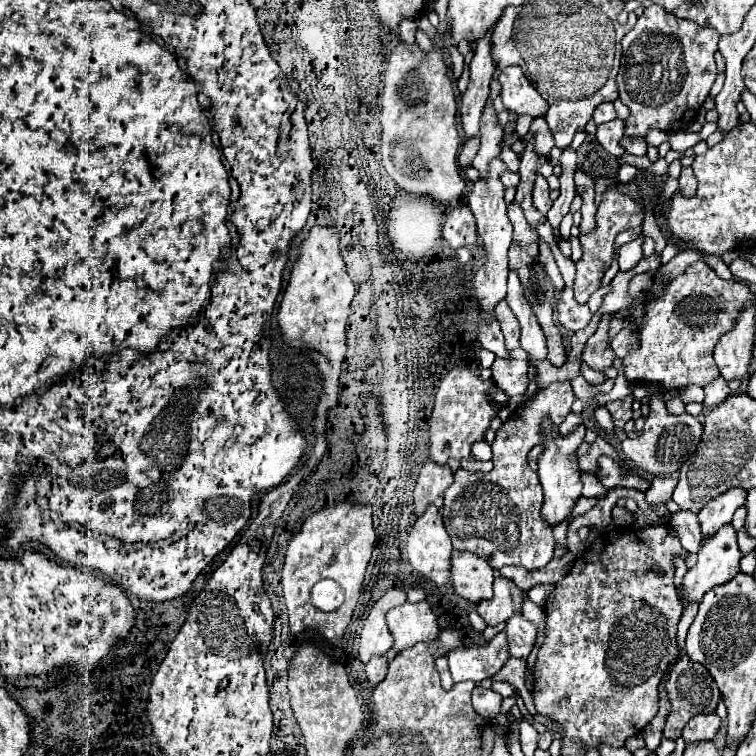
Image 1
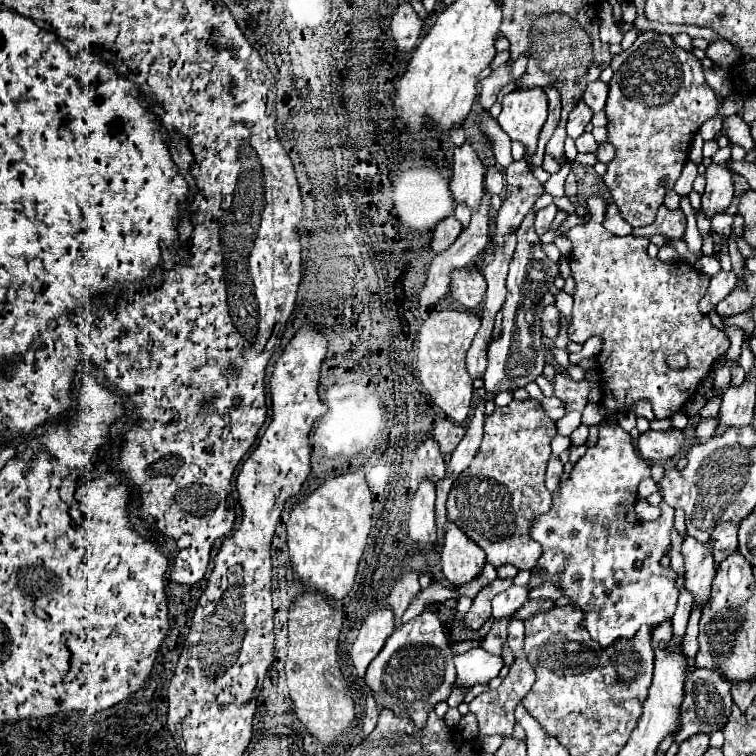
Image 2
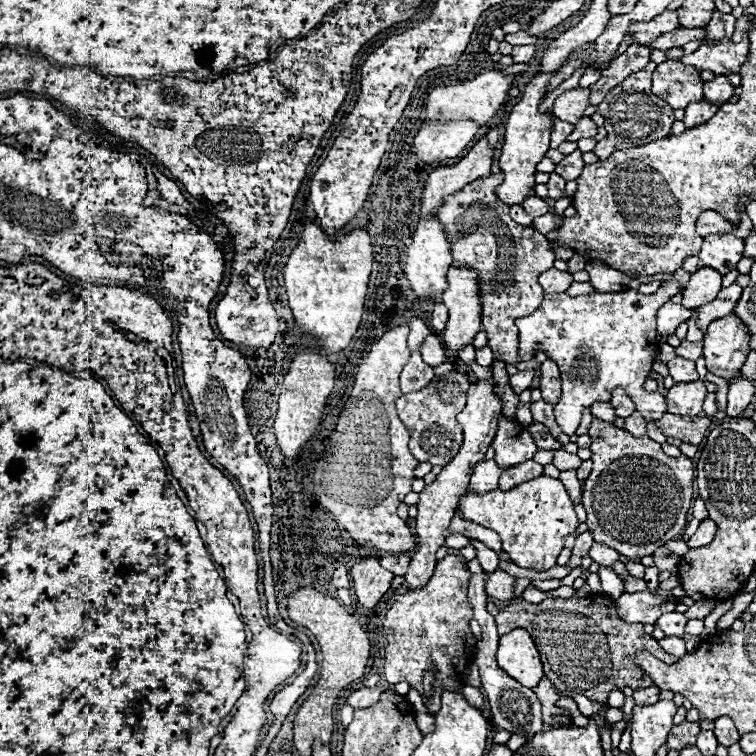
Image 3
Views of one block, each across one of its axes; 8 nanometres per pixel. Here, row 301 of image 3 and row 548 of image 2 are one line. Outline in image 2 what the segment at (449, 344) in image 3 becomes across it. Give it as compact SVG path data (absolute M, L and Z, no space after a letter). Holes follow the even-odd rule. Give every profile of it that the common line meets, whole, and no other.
M448 524L442 546L444 578L454 586L468 584L482 574L484 564L486 564L484 550L474 542L470 542L470 538L462 534L462 530Z

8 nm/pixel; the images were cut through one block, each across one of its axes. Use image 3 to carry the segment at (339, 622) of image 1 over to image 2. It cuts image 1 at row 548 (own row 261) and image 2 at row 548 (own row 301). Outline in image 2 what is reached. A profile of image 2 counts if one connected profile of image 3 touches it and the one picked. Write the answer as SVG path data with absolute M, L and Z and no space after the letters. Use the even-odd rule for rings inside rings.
M352 472L352 474L338 476L338 478L326 480L320 488L316 488L304 502L300 502L292 510L290 520L286 524L290 562L292 562L292 570L296 572L298 580L304 586L316 588L316 592L322 592L324 596L342 600L354 584L358 562L360 562L362 552L368 542L370 522L372 522L372 494L366 484L364 472Z

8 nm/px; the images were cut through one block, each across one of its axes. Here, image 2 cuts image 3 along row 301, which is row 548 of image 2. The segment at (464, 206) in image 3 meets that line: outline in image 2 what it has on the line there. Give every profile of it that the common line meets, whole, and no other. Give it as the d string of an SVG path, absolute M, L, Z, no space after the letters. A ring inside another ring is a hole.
M514 400L514 402L510 402L508 406L496 408L494 414L490 414L490 416L484 418L484 440L482 440L482 446L480 446L478 454L474 456L472 464L470 464L470 466L454 480L454 484L452 484L452 490L450 490L448 502L446 502L448 520L450 520L452 524L456 524L468 538L472 538L472 540L486 552L486 558L488 558L488 562L490 562L494 568L500 568L500 566L504 566L504 564L512 564L512 566L516 566L518 570L532 570L532 568L538 564L538 558L542 556L542 546L538 546L538 542L534 542L534 540L530 538L530 528L532 528L534 518L546 514L546 510L550 510L550 506L552 506L552 496L550 496L550 492L548 492L546 486L544 486L544 474L546 474L546 464L548 464L548 460L550 460L550 440L552 440L554 436L556 436L556 422L546 414L546 410L542 408L542 404L536 402L536 400L524 400L524 402Z

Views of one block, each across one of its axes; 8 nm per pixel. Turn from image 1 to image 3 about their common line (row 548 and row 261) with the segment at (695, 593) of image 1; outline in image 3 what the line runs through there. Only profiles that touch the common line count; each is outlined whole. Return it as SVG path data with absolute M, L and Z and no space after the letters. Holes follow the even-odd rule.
M732 234L704 236L704 244L698 252L700 266L710 266L720 274L728 274L736 268L744 252L744 240Z

